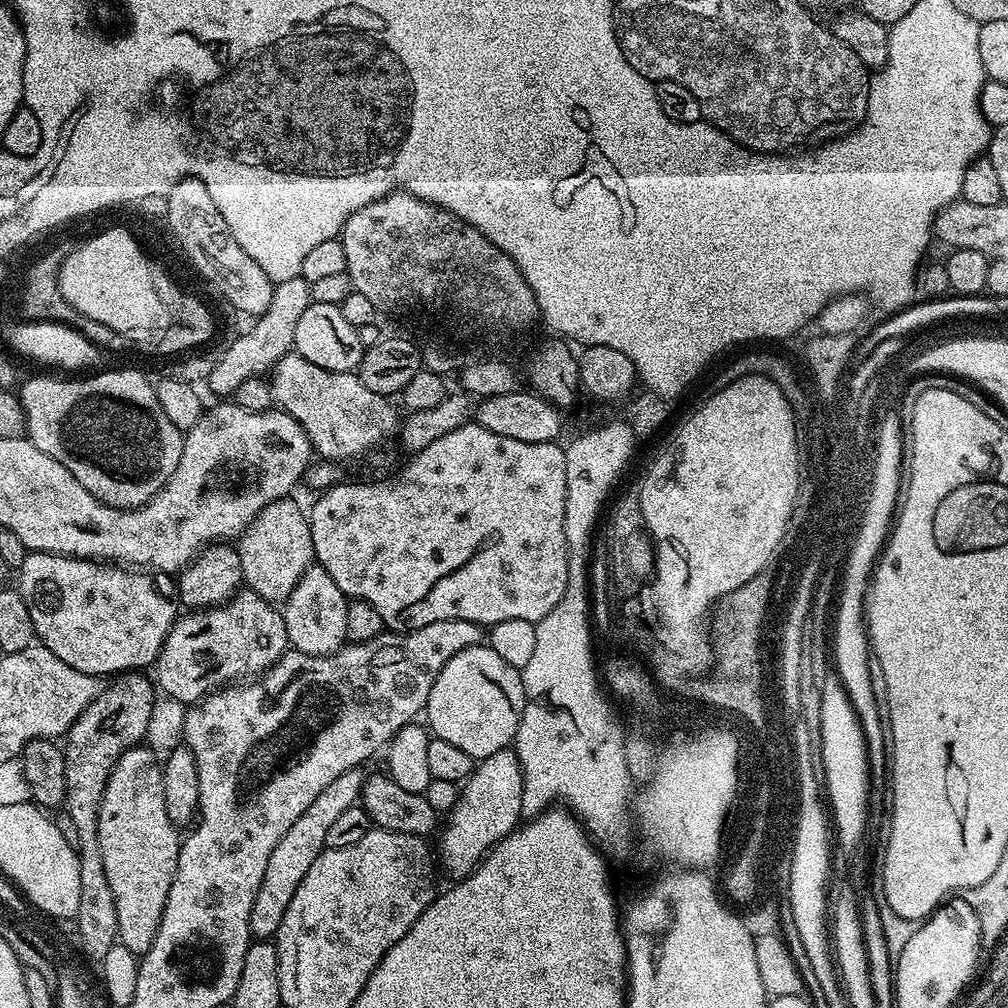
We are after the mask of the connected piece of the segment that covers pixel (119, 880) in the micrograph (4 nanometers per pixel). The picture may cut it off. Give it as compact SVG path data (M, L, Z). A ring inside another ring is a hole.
M137 746L122 753L106 782L97 822L102 866L106 870L106 882L110 882L110 890L114 894L114 910L118 910L118 942L138 958L150 950L158 934L166 898L170 894L170 886L176 880L178 854L182 843L181 833L176 833L179 832L177 825L172 824L166 814L161 769L158 759L148 746Z

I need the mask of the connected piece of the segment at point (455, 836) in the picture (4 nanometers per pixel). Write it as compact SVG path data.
M503 748L479 761L463 783L455 805L447 813L446 826L439 833L437 859L453 881L459 882L472 872L493 845L504 840L521 823L522 774L515 749Z

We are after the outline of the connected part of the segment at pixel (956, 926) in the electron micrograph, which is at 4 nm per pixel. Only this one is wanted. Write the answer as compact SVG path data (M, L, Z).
M961 896L945 901L932 916L927 917L925 922L913 931L910 942L906 942L904 947L908 952L912 952L912 966L916 974L916 984L920 984L920 992L932 992L932 984L936 984L936 988L940 988L940 984L948 984L948 988L957 988L962 992L967 987L966 982L976 966L981 941L980 932L977 915Z

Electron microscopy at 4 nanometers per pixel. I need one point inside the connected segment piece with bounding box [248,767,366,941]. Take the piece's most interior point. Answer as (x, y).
(305, 840)

